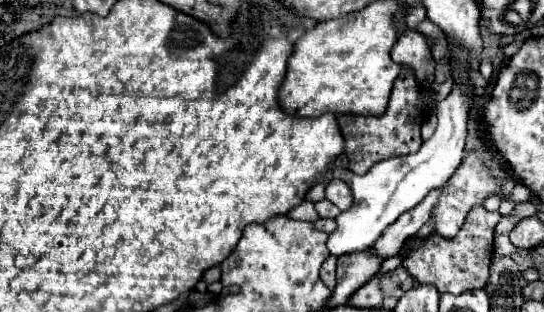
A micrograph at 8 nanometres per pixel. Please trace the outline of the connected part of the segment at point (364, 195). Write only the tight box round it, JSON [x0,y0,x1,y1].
[328,86,470,256]

